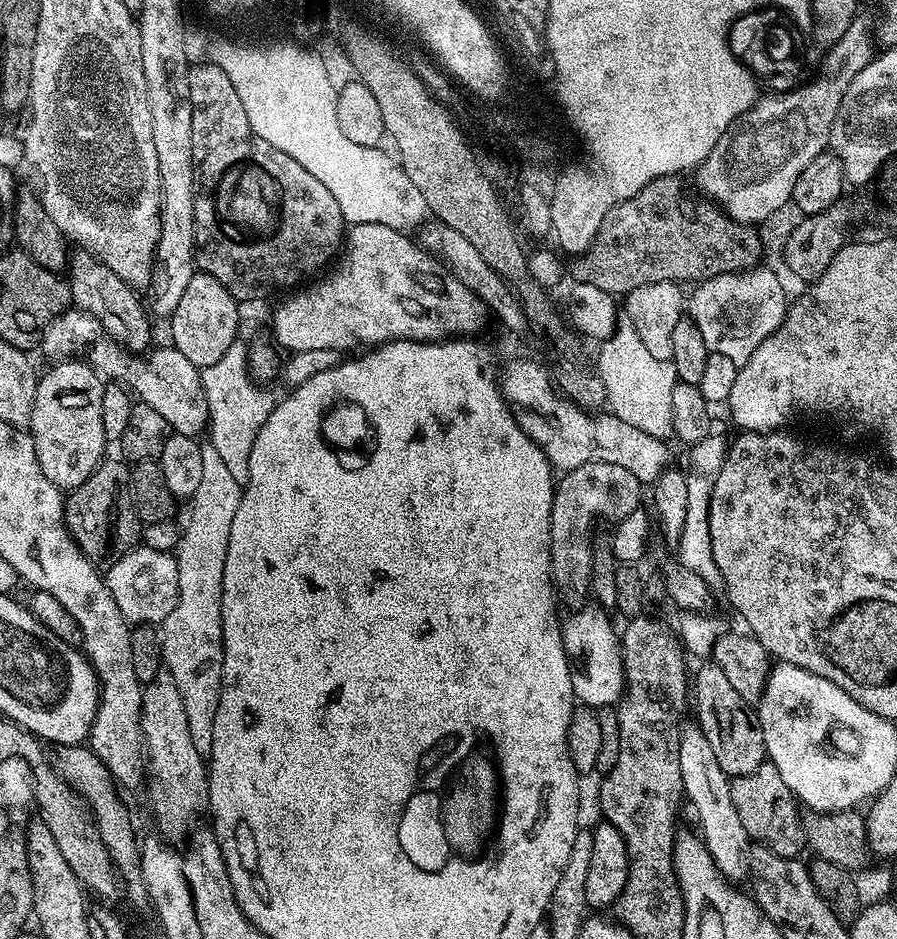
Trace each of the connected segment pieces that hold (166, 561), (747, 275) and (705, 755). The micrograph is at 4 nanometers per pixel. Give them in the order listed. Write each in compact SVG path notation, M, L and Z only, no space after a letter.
M137 546L106 572L106 583L118 610L132 626L160 626L176 605L176 558L171 551L159 552Z
M757 266L746 272L731 272L715 276L709 280L701 280L686 300L687 315L698 326L698 334L702 334L702 342L706 342L709 353L717 352L722 358L730 358L730 362L736 365L744 364L758 346L762 346L765 338L776 331L786 315L786 303L784 304L784 288L780 280L765 266Z
M695 722L685 723L680 729L680 765L682 766L682 786L683 795L692 803L692 808L696 811L696 820L700 823L698 827L699 835L704 841L706 850L710 858L716 864L716 869L725 881L736 882L732 880L745 879L748 876L748 857L746 849L750 841L746 830L739 820L738 814L734 810L734 802L730 798L730 777L718 766L718 758L714 758L714 750L710 750L710 742L706 742L706 734L702 734L699 724Z

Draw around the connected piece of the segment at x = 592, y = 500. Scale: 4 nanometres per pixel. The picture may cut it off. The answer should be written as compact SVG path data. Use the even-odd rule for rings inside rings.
M586 462L577 468L569 468L559 477L552 493L552 545L550 554L552 555L552 578L554 588L561 597L564 596L572 606L580 606L585 603L585 598L589 595L589 584L591 582L591 558L593 541L584 540L595 526L596 520L612 520L619 522L627 518L631 512L637 511L641 507L640 491L642 485L630 470L622 466L614 466L610 462Z

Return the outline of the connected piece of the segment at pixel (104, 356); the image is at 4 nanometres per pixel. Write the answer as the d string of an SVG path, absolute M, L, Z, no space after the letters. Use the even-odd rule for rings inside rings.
M101 338L88 350L88 362L103 379L121 382L143 404L157 410L171 431L177 435L195 439L206 429L209 407L202 388L200 369L183 357L182 352L165 346L147 355L133 354L116 340Z

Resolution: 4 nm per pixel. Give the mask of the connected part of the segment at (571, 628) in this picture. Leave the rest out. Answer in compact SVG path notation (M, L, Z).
M588 606L581 607L573 616L564 616L562 620L562 631L564 634L564 652L568 656L568 663L572 669L572 691L575 699L579 701L581 705L587 706L593 710L599 710L601 708L607 708L615 705L619 701L620 697L624 694L624 653L620 650L620 638L617 629L612 629L612 624L604 616L599 616L596 612L591 612Z

